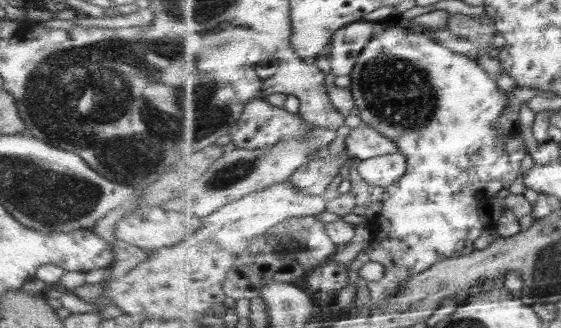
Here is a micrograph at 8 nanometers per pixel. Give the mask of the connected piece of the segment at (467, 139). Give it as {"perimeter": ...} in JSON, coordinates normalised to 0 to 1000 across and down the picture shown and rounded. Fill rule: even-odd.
{"perimeter":[[[717,73],[681,79],[643,162],[626,232],[626,271],[647,366],[679,409],[706,427],[715,463],[727,476],[725,530],[701,570],[690,570],[679,604],[683,665],[672,659],[660,680],[663,744],[624,808],[622,869],[636,878],[631,930],[643,942],[693,918],[718,863],[747,845],[781,802],[848,768],[847,738],[857,726],[861,701],[882,692],[879,677],[868,683],[857,671],[868,625],[868,555],[920,546],[936,521],[932,488],[943,457],[922,384],[906,409],[888,405],[881,390],[882,369],[909,314],[907,287],[889,268],[886,241],[836,168],[802,149],[763,101],[740,98]],[[658,799],[679,799],[690,817],[683,854],[660,860],[643,845],[647,811]]]}

